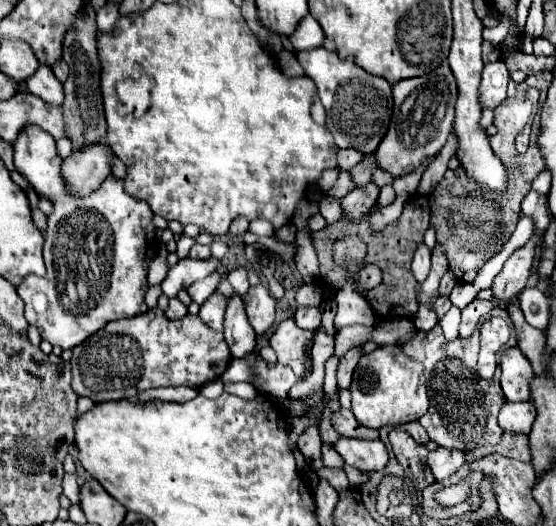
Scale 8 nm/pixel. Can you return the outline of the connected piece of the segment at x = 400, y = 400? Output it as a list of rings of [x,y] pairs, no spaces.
[[[378,346],[374,352],[360,358],[352,384],[352,412],[366,428],[398,426],[414,422],[428,412],[430,398],[426,390],[424,366],[408,358],[400,346]]]

